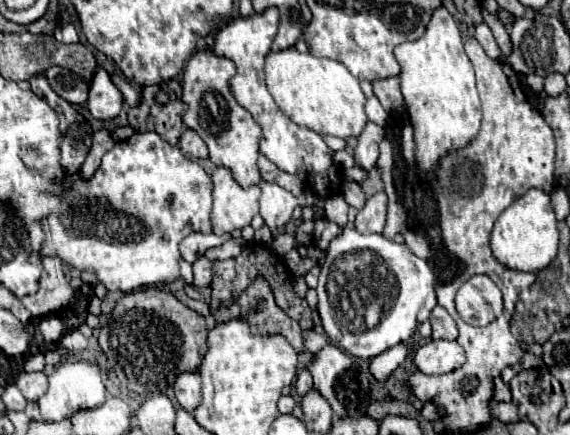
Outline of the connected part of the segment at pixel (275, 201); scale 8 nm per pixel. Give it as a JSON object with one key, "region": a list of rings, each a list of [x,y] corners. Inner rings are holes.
{"region":[[[261,181],[259,187],[261,187],[259,213],[265,219],[265,223],[271,227],[271,231],[285,227],[291,221],[295,207],[305,207],[309,204],[309,197],[305,193],[295,197],[283,187],[267,181]]]}

